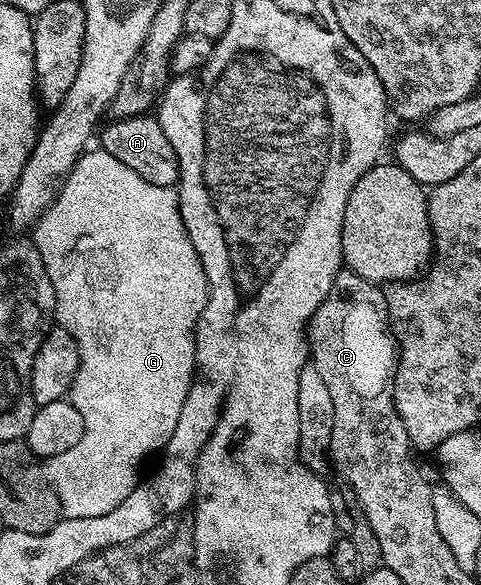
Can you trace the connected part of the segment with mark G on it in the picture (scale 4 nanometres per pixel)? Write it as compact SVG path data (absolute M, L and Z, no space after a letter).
M100 147L93 148L81 154L69 176L62 180L61 188L57 190L56 201L42 213L40 221L31 233L31 240L36 245L39 255L43 255L47 275L55 287L56 324L77 340L77 350L81 360L81 366L75 375L73 386L69 389L67 400L75 407L75 411L79 411L79 415L83 415L85 424L83 439L79 439L79 443L75 443L71 451L63 451L63 455L55 455L47 461L47 476L53 490L59 495L62 514L71 519L95 519L99 515L107 515L107 511L115 511L115 507L119 507L119 503L123 503L123 499L127 499L127 495L131 495L131 491L139 483L137 472L140 471L141 464L153 452L156 454L164 450L171 435L175 435L175 423L179 423L179 411L183 411L183 403L193 385L193 374L197 368L193 332L197 329L197 320L199 315L203 315L209 298L207 275L183 227L176 188L155 187L155 183L147 183L147 179L135 175L131 167L119 163L115 155L107 155L107 151Z

